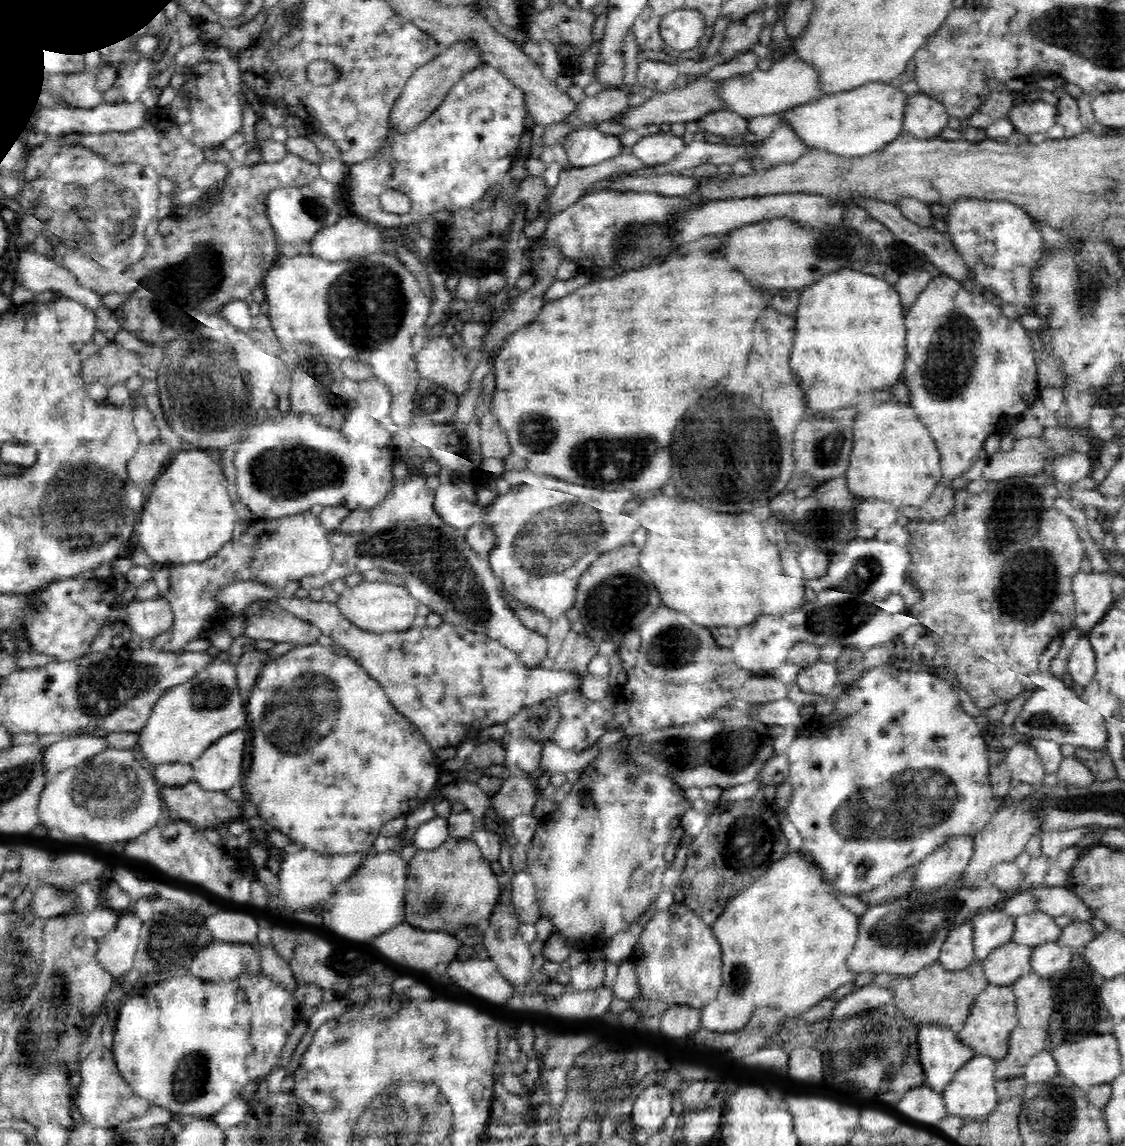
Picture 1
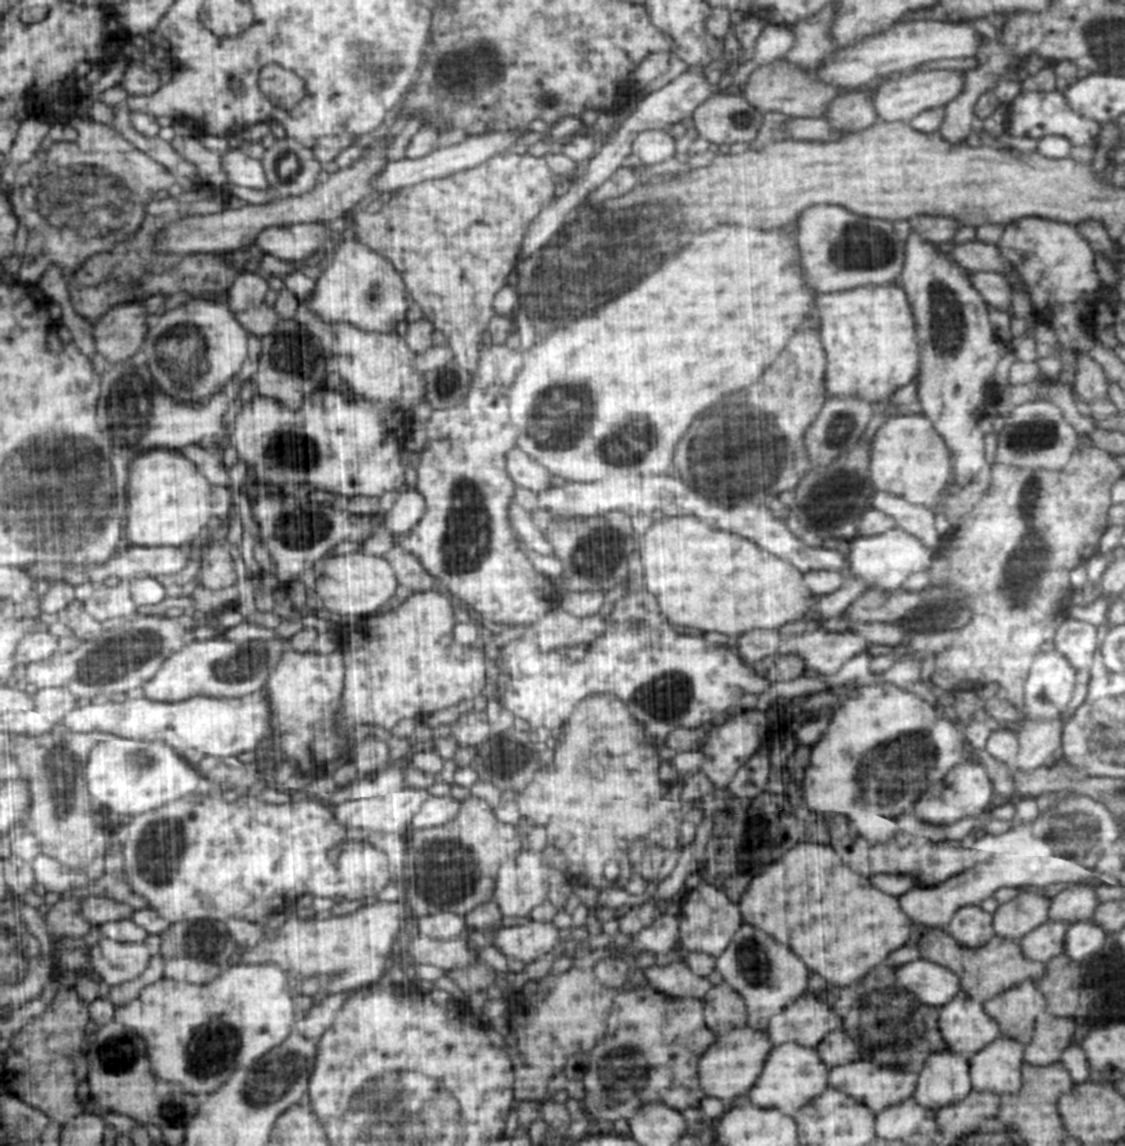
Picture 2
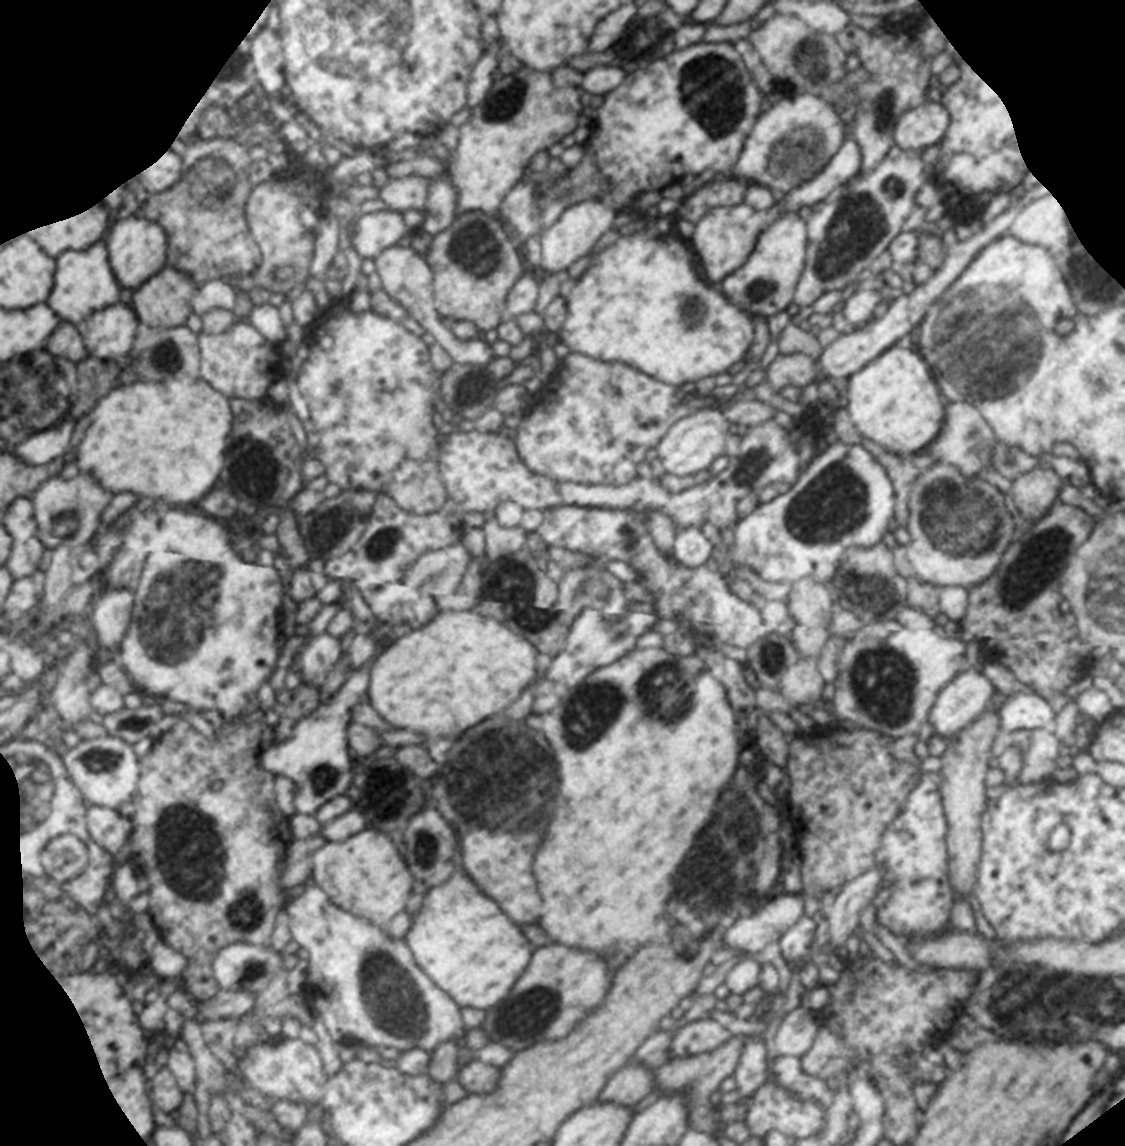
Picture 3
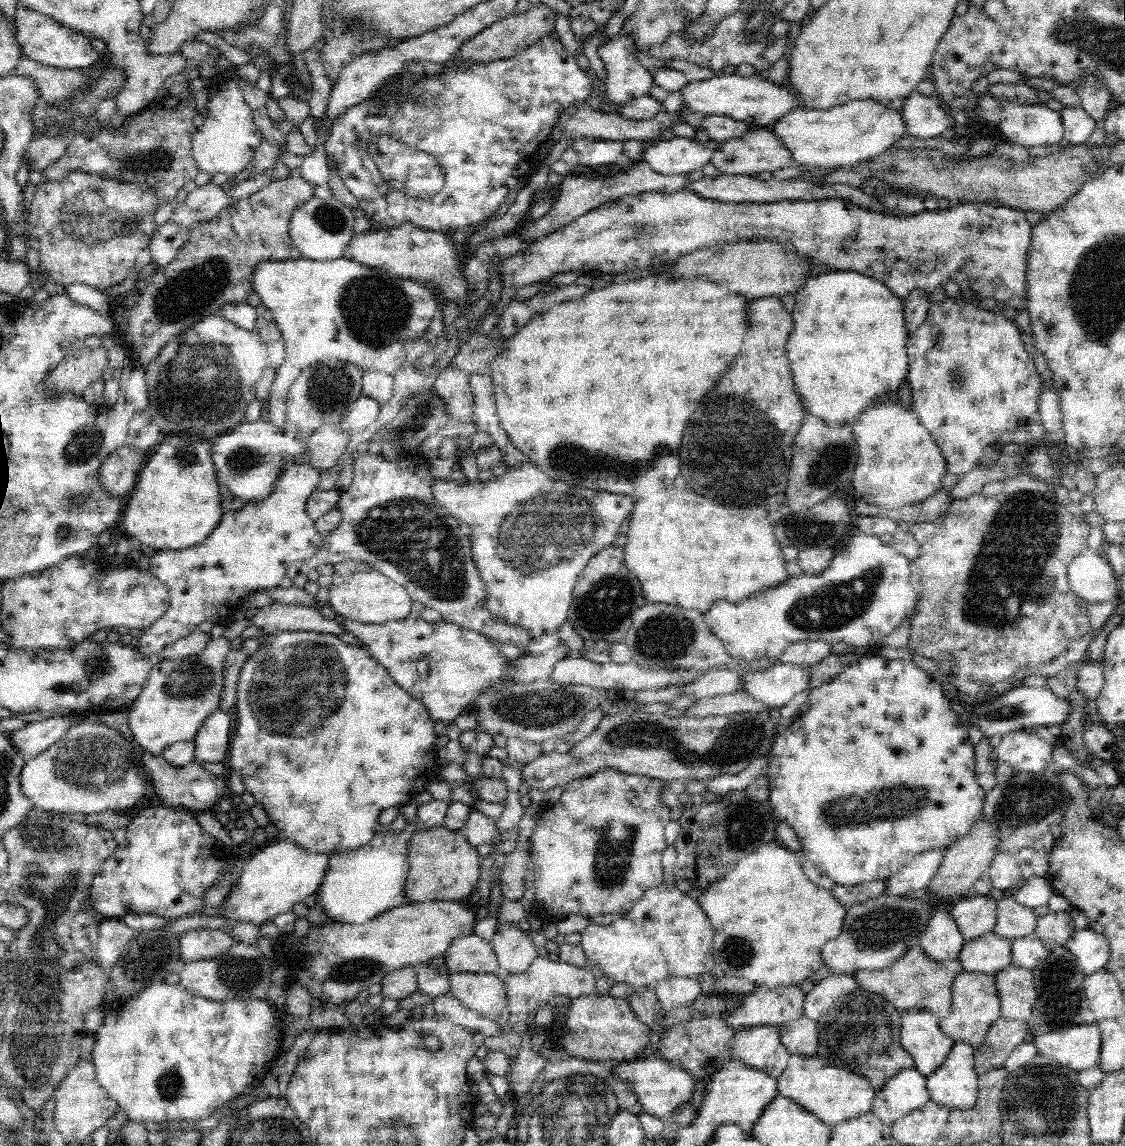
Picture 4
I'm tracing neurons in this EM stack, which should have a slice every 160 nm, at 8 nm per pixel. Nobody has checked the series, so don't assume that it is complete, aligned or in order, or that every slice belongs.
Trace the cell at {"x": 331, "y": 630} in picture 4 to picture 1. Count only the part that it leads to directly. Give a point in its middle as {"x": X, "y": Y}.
{"x": 263, "y": 625}

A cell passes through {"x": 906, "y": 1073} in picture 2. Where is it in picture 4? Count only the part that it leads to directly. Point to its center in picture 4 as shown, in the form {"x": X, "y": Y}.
{"x": 835, "y": 1096}

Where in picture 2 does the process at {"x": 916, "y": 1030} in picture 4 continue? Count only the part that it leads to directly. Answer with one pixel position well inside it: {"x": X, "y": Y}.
{"x": 966, "y": 1028}

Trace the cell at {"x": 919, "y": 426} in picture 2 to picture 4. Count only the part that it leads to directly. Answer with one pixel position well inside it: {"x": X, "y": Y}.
{"x": 898, "y": 459}

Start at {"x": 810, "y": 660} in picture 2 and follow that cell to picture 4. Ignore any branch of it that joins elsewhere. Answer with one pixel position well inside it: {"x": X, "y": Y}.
{"x": 776, "y": 687}

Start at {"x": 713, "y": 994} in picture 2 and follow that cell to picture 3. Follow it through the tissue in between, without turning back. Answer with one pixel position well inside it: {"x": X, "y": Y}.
{"x": 164, "y": 301}

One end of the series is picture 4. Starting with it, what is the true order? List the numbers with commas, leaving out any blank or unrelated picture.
4, 1, 3, 2

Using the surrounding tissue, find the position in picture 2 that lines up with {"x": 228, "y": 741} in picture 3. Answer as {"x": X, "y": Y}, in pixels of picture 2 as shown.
{"x": 926, "y": 646}

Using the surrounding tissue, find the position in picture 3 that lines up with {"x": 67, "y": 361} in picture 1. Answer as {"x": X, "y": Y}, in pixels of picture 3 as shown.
{"x": 1084, "y": 447}

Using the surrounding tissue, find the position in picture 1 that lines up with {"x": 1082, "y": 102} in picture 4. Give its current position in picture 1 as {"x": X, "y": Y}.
{"x": 1071, "y": 98}

